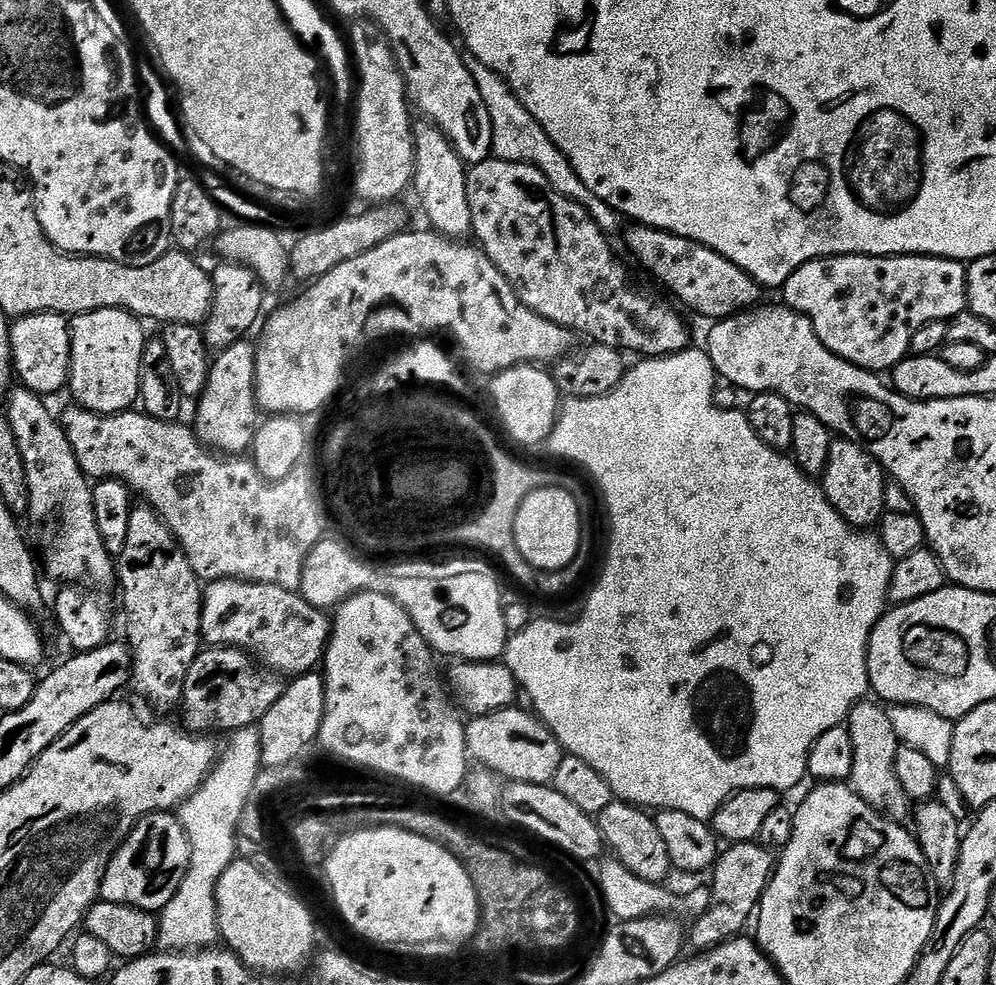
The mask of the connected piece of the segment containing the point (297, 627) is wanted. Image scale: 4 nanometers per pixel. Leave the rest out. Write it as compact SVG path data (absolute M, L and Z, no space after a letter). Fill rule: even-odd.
M214 580L204 588L200 635L205 645L243 648L268 671L284 678L295 678L313 671L323 661L328 639L332 637L332 622L327 611L306 602L299 591L291 592L282 586L259 584L253 580Z

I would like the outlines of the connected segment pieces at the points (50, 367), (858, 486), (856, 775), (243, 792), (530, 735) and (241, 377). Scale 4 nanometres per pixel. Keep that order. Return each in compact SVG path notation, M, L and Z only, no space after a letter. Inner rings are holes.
M39 312L21 316L12 326L12 367L19 383L32 392L45 398L51 398L55 392L68 388L68 375L72 361L72 329L69 317L58 312Z
M843 438L833 439L830 446L830 458L824 467L822 487L834 510L838 510L838 514L842 514L844 521L854 528L875 529L886 513L885 470L861 444L855 444Z
M865 698L856 704L848 715L846 727L850 734L850 742L854 742L851 787L855 788L857 794L881 816L887 816L888 819L897 822L907 821L910 816L910 801L906 790L902 790L902 782L898 782L898 774L894 774L894 758L898 758L898 750L902 745L894 734L888 708L875 699Z
M239 728L231 733L228 749L219 753L218 759L204 784L178 809L178 819L186 830L190 842L190 866L182 886L158 913L160 934L158 944L164 950L203 950L220 940L220 923L216 891L222 874L237 859L239 819L244 804L250 798L255 778L261 772L260 729Z
M519 706L498 709L494 713L473 715L466 724L466 746L469 757L481 769L487 770L508 782L551 785L558 762L565 751L558 738L544 725L543 720L531 711L523 712Z
M245 338L234 342L229 348L219 349L218 355L212 361L212 369L206 380L202 394L195 401L196 424L194 431L196 437L203 444L220 454L244 454L251 449L254 429L257 427L256 412L256 344Z

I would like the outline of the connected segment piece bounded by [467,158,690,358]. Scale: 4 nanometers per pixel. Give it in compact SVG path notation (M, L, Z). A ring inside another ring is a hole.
M489 158L471 165L471 167L467 169L467 174L472 236L474 237L475 243L488 255L490 262L494 262L494 266L498 266L498 270L508 279L510 286L518 294L518 298L530 310L534 310L534 314L538 314L542 318L546 318L550 322L554 322L563 328L572 329L577 337L589 336L587 338L589 341L605 344L611 348L627 350L629 353L631 353L630 351L637 352L637 357L640 358L673 356L689 348L688 328L684 325L683 318L680 317L666 301L655 300L654 297L647 296L644 292L639 292L639 290L632 285L632 280L628 277L628 272L624 269L623 262L616 257L616 252L612 249L611 242L608 241L611 239L600 229L598 222L594 222L594 218L590 218L588 211L578 202L574 202L570 198L566 198L553 190L552 183L548 181L546 174L542 174L542 170L538 170L533 164L519 164L518 162L506 162L505 160Z

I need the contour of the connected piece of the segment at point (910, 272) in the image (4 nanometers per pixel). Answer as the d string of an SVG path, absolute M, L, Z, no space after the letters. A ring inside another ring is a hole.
M825 256L823 260L811 260L794 270L794 274L790 274L784 283L782 295L783 303L795 312L802 313L814 326L816 337L834 354L838 354L838 358L865 368L867 372L884 374L901 364L905 356L911 353L911 342L918 330L928 323L953 320L958 314L968 311L968 270L961 261L947 260L941 256Z

